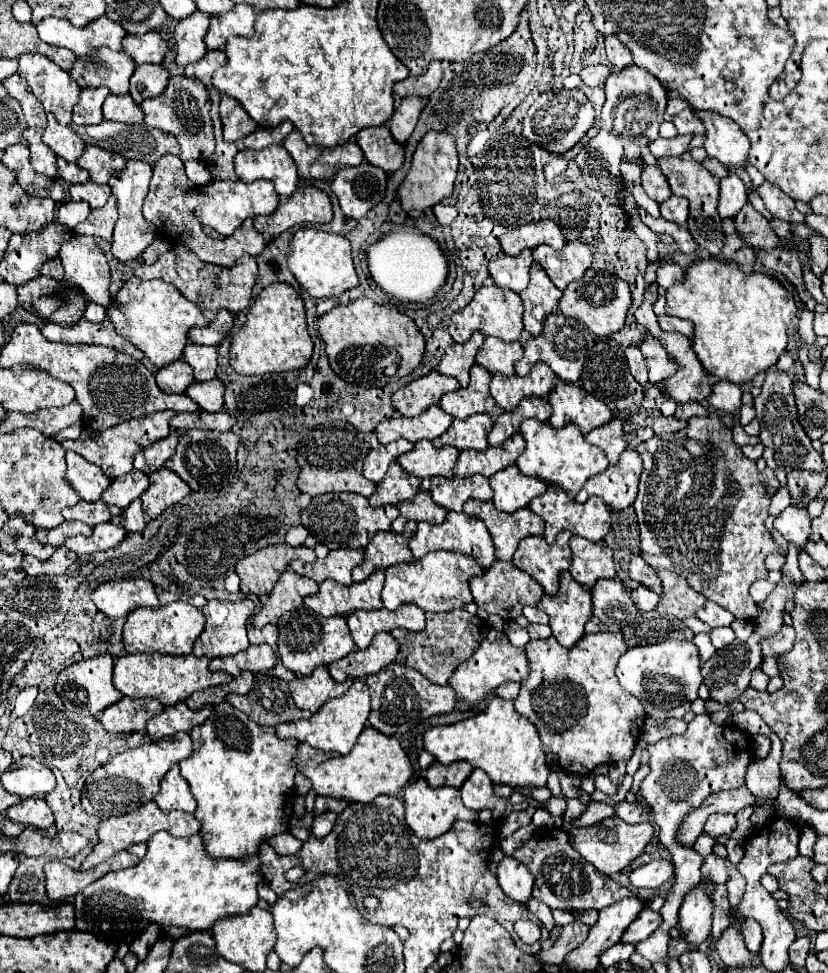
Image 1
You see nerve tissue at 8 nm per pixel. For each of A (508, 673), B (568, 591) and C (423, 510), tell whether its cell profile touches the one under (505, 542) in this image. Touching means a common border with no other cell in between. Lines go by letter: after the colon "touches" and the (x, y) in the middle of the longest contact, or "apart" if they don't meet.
A: apart
B: apart
C: apart

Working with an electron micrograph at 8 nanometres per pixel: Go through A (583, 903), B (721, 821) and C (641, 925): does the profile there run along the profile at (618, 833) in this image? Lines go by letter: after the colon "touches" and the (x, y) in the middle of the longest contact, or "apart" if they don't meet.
A: touches (586, 859)
B: apart
C: apart

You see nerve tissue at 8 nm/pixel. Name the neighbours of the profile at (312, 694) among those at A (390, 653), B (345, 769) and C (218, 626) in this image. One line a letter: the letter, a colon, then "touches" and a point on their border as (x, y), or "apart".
A: touches (334, 679)
B: apart
C: apart

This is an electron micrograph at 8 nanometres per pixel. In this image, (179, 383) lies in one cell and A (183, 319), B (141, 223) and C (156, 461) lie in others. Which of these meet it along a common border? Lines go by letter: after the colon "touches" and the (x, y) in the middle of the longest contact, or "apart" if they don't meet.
A: touches (169, 363)
B: apart
C: apart

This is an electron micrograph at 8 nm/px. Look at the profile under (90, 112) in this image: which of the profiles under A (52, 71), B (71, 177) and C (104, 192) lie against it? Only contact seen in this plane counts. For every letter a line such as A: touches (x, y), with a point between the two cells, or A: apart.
A: touches (74, 105)
B: apart
C: apart

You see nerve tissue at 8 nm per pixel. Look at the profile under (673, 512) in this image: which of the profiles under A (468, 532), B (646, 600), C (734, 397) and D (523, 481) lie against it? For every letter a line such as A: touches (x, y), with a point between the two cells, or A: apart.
A: apart
B: apart
C: touches (718, 412)
D: apart

